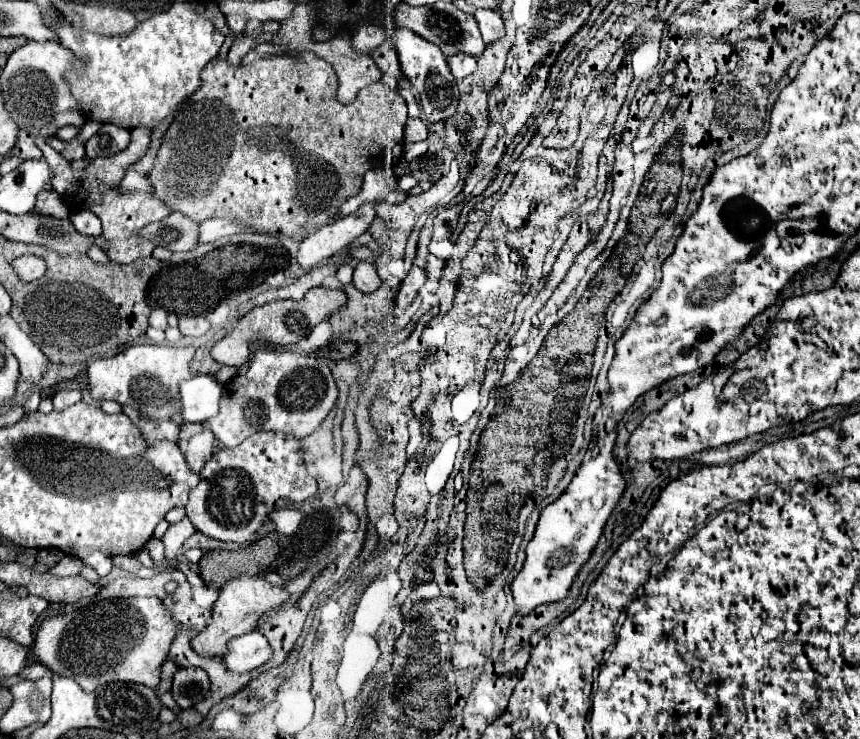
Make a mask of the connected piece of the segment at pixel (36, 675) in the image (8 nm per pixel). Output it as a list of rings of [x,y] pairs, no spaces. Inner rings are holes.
[[[33,664],[33,666],[25,666],[21,672],[19,672],[21,678],[25,680],[39,680],[43,676],[53,676],[51,672],[45,670],[45,666],[39,666],[39,664]]]

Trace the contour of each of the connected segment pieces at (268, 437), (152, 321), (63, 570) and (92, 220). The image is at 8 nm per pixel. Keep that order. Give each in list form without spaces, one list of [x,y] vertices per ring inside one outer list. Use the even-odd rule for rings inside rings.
[[[257,432],[237,448],[221,448],[201,470],[201,480],[195,490],[189,494],[189,502],[185,506],[187,518],[191,524],[205,536],[221,540],[221,542],[239,542],[247,544],[255,540],[255,534],[269,518],[271,512],[285,506],[297,506],[303,500],[311,498],[317,492],[317,482],[307,474],[301,442],[293,440],[293,436],[281,436],[275,432]]]
[[[155,308],[155,310],[151,312],[151,316],[149,316],[149,326],[165,330],[165,328],[167,328],[167,312],[165,312],[163,308]]]
[[[65,556],[61,562],[57,562],[49,572],[55,576],[71,576],[71,574],[79,574],[83,568],[83,562],[79,558],[73,556]]]
[[[77,212],[77,214],[71,214],[69,218],[75,226],[75,230],[83,236],[99,236],[101,234],[101,222],[97,220],[97,216],[93,216],[91,212]]]

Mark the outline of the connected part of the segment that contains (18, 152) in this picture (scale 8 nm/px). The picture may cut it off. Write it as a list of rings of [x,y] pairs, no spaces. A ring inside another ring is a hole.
[[[21,130],[19,134],[19,142],[17,142],[17,148],[13,150],[13,156],[19,156],[23,160],[31,160],[31,158],[41,158],[41,150],[35,146],[35,142],[27,136],[25,130]]]

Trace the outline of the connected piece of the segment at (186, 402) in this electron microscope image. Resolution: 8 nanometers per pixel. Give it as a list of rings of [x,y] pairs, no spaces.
[[[197,374],[179,384],[179,406],[183,422],[205,422],[217,414],[223,388],[209,374]]]

